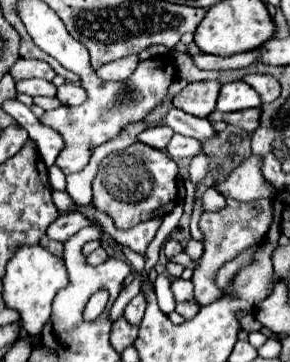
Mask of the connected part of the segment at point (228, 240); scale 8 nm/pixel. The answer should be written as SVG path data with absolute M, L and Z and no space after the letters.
M227 198L227 206L217 210L217 212L203 212L201 220L199 220L199 228L203 232L203 244L205 244L205 252L203 256L197 260L197 270L193 270L193 286L195 286L195 300L205 306L209 302L215 302L221 296L219 286L215 284L215 274L217 270L233 260L237 254L245 252L247 248L255 246L261 242L261 238L265 236L265 230L269 230L269 222L271 222L271 214L273 214L273 206L269 198L261 198L261 200L253 200L253 202L237 202L233 198Z

